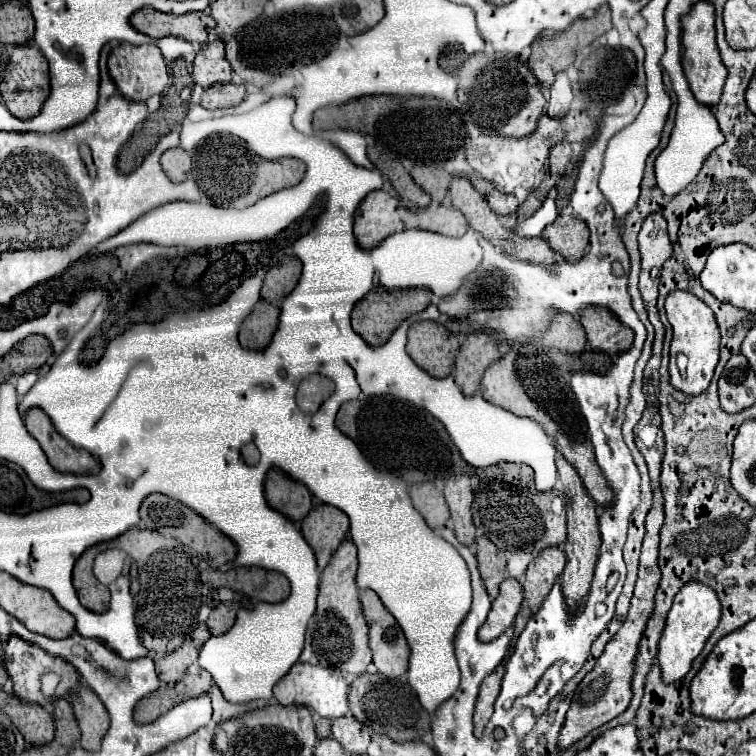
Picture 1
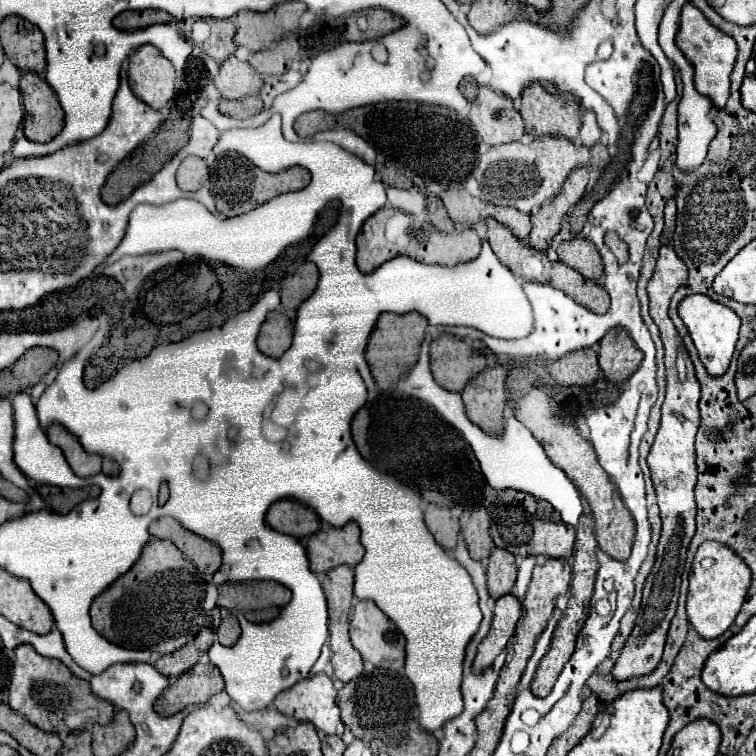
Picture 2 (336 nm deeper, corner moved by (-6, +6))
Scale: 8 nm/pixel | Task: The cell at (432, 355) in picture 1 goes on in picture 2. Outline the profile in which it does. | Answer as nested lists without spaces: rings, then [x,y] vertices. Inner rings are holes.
[[[440,333],[430,343],[430,369],[434,381],[444,389],[462,391],[464,385],[486,365],[488,361],[482,353],[474,351],[468,343],[452,333]]]

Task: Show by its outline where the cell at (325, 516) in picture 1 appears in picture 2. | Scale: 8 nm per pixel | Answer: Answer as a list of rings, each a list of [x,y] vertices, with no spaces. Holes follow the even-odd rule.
[[[346,523],[344,527],[324,527],[308,539],[306,549],[310,569],[314,573],[324,573],[338,565],[354,567],[364,557],[358,523]]]

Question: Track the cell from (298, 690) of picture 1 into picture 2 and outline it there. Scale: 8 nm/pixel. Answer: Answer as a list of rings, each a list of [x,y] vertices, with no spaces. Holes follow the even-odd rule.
[[[316,673],[308,679],[298,681],[294,687],[282,691],[274,699],[274,707],[284,715],[294,717],[296,721],[314,723],[314,727],[322,733],[328,733],[328,735],[336,735],[336,733],[342,735],[344,733],[344,723],[340,719],[340,707],[336,705],[336,689],[334,689],[332,679],[326,673]]]

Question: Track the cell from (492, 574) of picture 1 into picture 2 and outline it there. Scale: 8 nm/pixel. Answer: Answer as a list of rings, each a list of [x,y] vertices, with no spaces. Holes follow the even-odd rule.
[[[494,549],[488,557],[486,577],[488,577],[488,591],[494,599],[510,593],[516,581],[514,555],[504,549]]]

